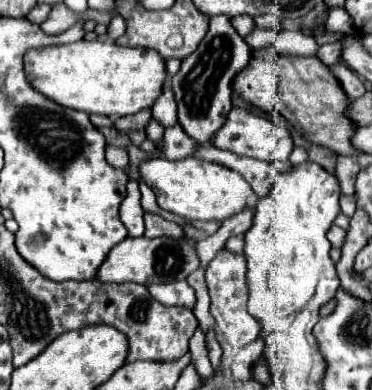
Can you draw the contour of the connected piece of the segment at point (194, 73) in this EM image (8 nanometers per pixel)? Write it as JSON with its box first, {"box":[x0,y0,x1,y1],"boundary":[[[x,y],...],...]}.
{"box":[172,16,250,144],"boundary":[[[226,16],[210,20],[210,28],[202,38],[200,46],[182,60],[180,72],[172,76],[172,92],[178,104],[180,126],[196,138],[200,144],[208,144],[212,134],[224,124],[226,114],[232,108],[232,80],[238,70],[250,62],[250,46],[232,28]]]}

